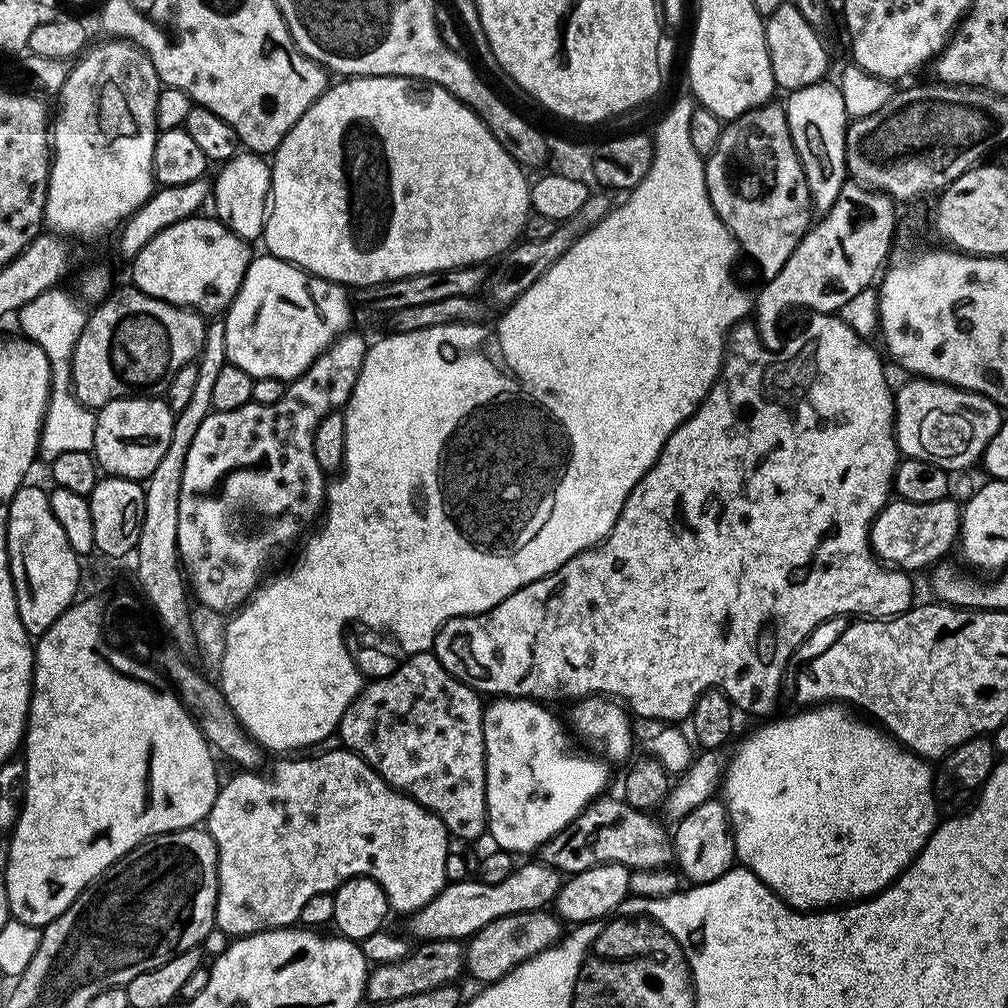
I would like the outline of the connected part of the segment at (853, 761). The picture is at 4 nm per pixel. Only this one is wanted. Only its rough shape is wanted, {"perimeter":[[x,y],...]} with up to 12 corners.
{"perimeter":[[831,703],[750,733],[736,860],[796,910],[883,892],[933,769]]}

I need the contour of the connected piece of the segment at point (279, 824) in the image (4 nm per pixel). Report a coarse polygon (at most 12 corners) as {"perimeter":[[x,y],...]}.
{"perimeter":[[355,752],[240,770],[208,812],[216,928],[352,876],[441,892],[450,833]]}

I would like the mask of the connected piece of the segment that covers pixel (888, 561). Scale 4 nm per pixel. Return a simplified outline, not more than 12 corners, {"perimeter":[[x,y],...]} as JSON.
{"perimeter":[[952,498],[884,505],[868,542],[909,574],[960,535]]}

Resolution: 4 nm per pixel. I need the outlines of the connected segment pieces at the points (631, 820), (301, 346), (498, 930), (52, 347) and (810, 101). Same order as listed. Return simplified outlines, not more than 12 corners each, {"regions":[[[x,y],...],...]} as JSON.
{"regions":[[[623,798],[592,805],[538,856],[561,874],[667,869],[674,840]],[[253,255],[228,363],[297,380],[353,327],[333,280]],[[551,911],[498,918],[467,941],[487,986],[561,939]],[[60,286],[18,311],[52,371],[39,455],[92,452],[96,412],[72,390],[89,313]],[[839,83],[787,93],[790,138],[812,207],[849,179]]]}

